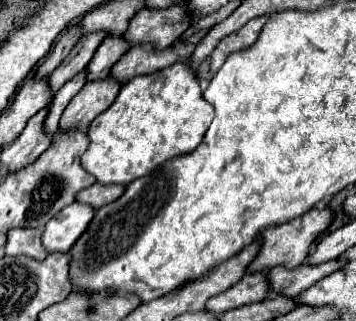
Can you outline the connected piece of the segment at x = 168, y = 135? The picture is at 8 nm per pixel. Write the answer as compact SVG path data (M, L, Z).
M177 62L165 70L149 76L135 76L125 82L115 98L115 102L91 122L87 136L89 148L81 156L83 168L97 178L99 184L129 184L133 178L151 174L151 170L165 160L193 152L201 142L213 120L213 106L203 98L203 90L195 78L195 70L189 62Z

